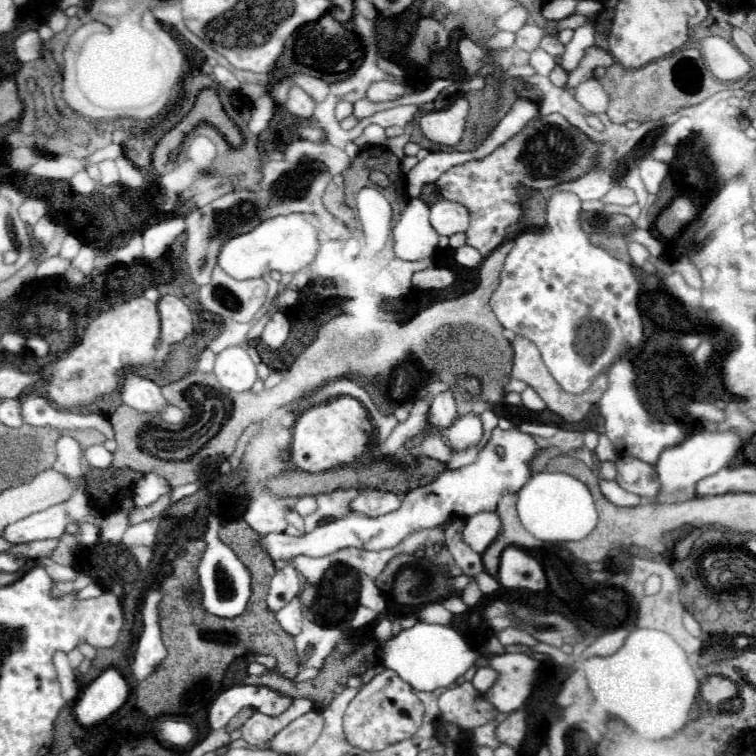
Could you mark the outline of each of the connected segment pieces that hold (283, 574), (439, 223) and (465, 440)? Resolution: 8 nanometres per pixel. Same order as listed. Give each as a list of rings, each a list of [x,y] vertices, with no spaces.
[[[285,565],[283,569],[275,571],[271,585],[269,585],[269,595],[267,595],[269,609],[277,611],[297,595],[299,595],[299,573],[297,573],[297,569],[293,565]]]
[[[437,201],[431,205],[431,223],[437,235],[451,237],[455,233],[463,233],[469,227],[469,211],[453,201]]]
[[[465,415],[465,417],[457,419],[449,429],[441,431],[439,435],[447,441],[447,445],[453,451],[461,451],[469,445],[479,443],[479,439],[483,435],[483,425],[477,415]]]

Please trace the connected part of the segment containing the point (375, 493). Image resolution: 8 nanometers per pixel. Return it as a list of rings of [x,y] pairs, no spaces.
[[[361,489],[359,495],[349,501],[349,511],[367,517],[381,517],[385,513],[397,511],[397,507],[401,507],[401,499],[379,489]]]

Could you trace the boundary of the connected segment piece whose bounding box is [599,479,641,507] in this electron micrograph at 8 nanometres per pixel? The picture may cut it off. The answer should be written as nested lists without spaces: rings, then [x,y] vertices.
[[[599,479],[599,487],[601,487],[601,493],[603,493],[613,505],[619,505],[619,507],[635,507],[635,505],[641,503],[639,495],[629,495],[629,491],[623,491],[615,481]]]

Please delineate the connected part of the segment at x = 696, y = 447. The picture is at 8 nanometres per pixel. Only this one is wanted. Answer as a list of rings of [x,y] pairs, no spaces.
[[[699,431],[689,435],[681,445],[665,449],[659,455],[659,461],[655,463],[657,469],[657,477],[661,479],[661,495],[657,495],[657,499],[653,499],[655,503],[683,503],[685,499],[693,499],[695,495],[695,487],[701,479],[717,473],[719,469],[723,469],[725,465],[729,465],[735,455],[741,449],[741,439],[735,431]]]

